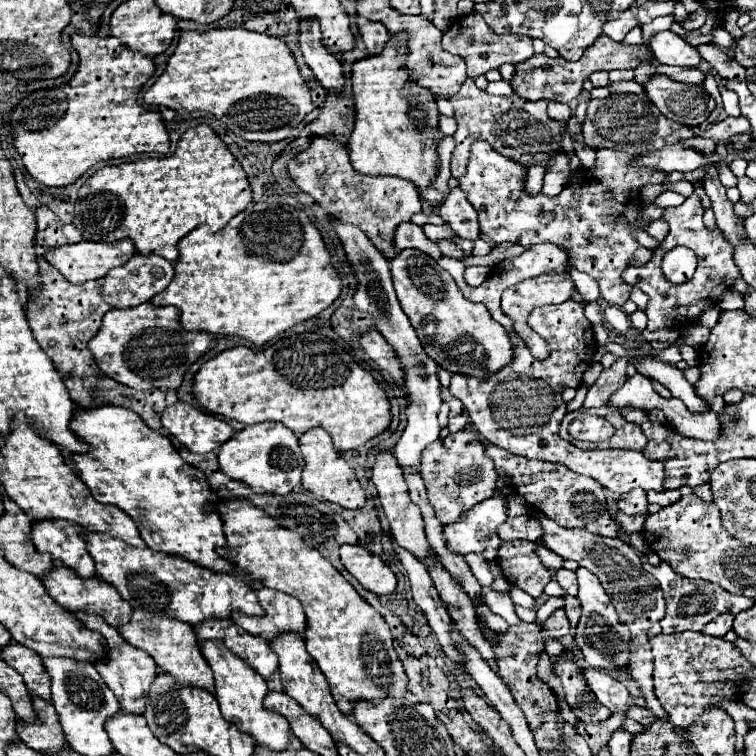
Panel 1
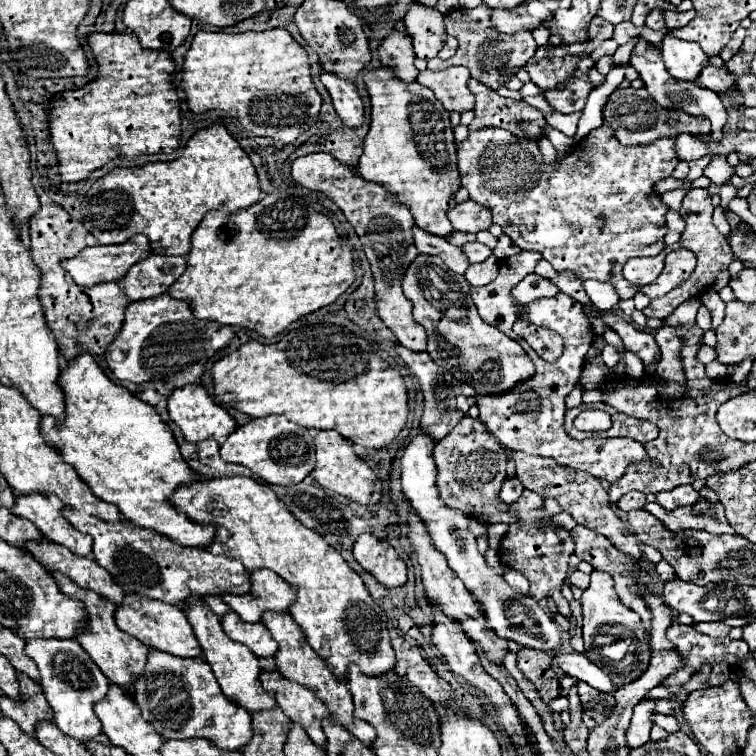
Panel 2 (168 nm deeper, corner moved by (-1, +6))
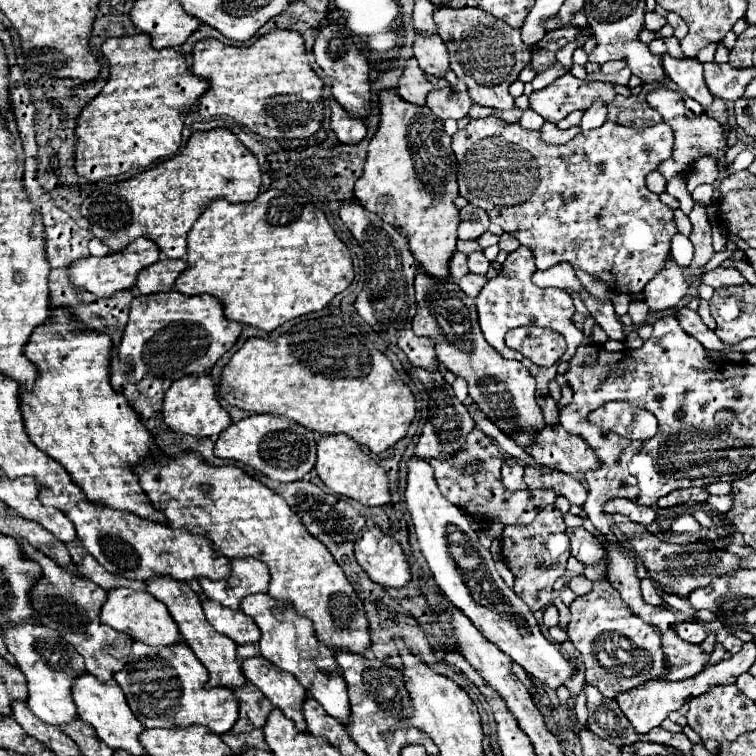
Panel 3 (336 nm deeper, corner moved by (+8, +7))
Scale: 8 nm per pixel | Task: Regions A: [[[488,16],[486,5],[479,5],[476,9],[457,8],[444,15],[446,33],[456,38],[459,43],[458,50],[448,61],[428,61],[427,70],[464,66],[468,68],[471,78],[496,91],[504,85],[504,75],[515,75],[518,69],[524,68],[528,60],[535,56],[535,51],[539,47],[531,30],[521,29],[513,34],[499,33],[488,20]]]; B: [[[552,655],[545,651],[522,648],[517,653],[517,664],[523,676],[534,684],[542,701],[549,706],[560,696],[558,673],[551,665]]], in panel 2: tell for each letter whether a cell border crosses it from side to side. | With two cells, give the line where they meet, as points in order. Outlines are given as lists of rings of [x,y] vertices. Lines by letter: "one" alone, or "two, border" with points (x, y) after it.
A: one
B: one

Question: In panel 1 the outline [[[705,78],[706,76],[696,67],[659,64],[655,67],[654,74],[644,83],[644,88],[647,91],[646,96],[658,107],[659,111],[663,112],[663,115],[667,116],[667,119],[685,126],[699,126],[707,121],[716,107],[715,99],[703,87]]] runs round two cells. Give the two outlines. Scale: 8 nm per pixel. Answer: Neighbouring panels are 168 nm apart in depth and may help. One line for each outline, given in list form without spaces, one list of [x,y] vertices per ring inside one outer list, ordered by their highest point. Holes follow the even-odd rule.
[[[659,64],[655,67],[654,74],[667,76],[671,80],[678,81],[678,83],[686,84],[703,84],[706,76],[699,70],[693,67],[678,67],[672,65]]]
[[[652,74],[644,83],[646,96],[667,119],[685,126],[705,123],[716,102],[703,84],[678,83],[667,76]]]

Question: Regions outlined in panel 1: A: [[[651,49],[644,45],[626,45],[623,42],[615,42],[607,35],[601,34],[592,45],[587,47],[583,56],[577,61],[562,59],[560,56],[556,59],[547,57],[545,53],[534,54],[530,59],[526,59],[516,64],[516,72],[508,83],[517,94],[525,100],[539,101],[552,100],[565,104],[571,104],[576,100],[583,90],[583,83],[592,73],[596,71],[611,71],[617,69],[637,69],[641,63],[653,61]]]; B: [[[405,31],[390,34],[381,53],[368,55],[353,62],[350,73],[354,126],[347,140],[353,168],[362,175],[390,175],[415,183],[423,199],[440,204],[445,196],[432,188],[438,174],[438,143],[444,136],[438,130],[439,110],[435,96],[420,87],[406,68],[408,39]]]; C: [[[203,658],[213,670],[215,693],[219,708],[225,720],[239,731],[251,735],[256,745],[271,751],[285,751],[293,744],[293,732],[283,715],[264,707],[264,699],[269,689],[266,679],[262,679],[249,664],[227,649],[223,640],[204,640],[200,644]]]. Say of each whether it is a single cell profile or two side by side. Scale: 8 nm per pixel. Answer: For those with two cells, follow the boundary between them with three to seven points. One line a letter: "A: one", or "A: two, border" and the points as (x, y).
A: one
B: one
C: one

